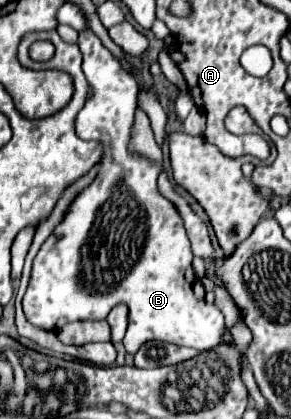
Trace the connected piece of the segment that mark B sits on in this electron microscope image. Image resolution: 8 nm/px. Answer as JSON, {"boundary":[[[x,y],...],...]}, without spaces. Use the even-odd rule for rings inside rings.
{"boundary":[[[93,31],[79,33],[79,49],[83,53],[85,77],[93,87],[93,97],[87,99],[85,107],[79,111],[75,129],[81,139],[93,139],[101,143],[101,169],[93,183],[71,201],[61,223],[41,245],[33,261],[27,293],[23,297],[25,315],[33,325],[57,331],[73,321],[105,319],[115,305],[125,303],[129,307],[129,323],[122,343],[129,354],[134,355],[141,345],[153,339],[193,347],[197,351],[215,349],[227,331],[225,319],[217,307],[205,303],[205,287],[191,265],[193,253],[183,219],[177,207],[157,189],[157,177],[163,171],[163,163],[129,151],[139,85],[121,67],[119,59],[103,47],[101,39]]]}

